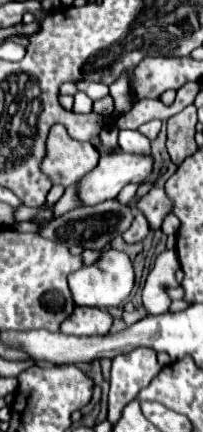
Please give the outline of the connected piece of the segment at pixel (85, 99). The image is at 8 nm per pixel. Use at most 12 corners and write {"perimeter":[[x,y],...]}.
{"perimeter":[[79,91],[74,96],[73,111],[89,113],[93,101]]}

